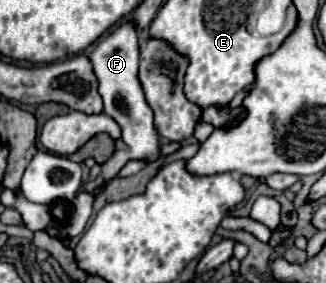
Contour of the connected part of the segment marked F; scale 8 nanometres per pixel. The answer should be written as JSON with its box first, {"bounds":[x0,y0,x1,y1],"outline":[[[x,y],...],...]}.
{"bounds":[90,21,160,179],"outline":[[[134,21],[118,25],[90,53],[90,61],[94,65],[94,73],[100,83],[98,91],[104,99],[104,113],[110,115],[120,125],[122,141],[128,145],[126,151],[116,151],[114,157],[101,166],[101,175],[104,175],[104,179],[112,179],[112,175],[116,175],[128,159],[144,159],[150,163],[158,159],[160,155],[158,133],[152,123],[152,109],[148,107],[144,99],[144,91],[136,77],[138,75],[138,53],[140,53],[140,43],[138,43],[138,29]]]}

